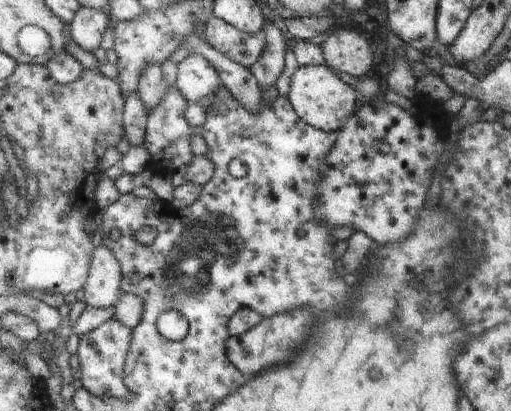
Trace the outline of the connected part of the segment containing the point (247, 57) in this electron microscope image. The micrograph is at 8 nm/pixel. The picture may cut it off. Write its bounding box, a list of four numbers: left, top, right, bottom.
[202,17,268,69]

